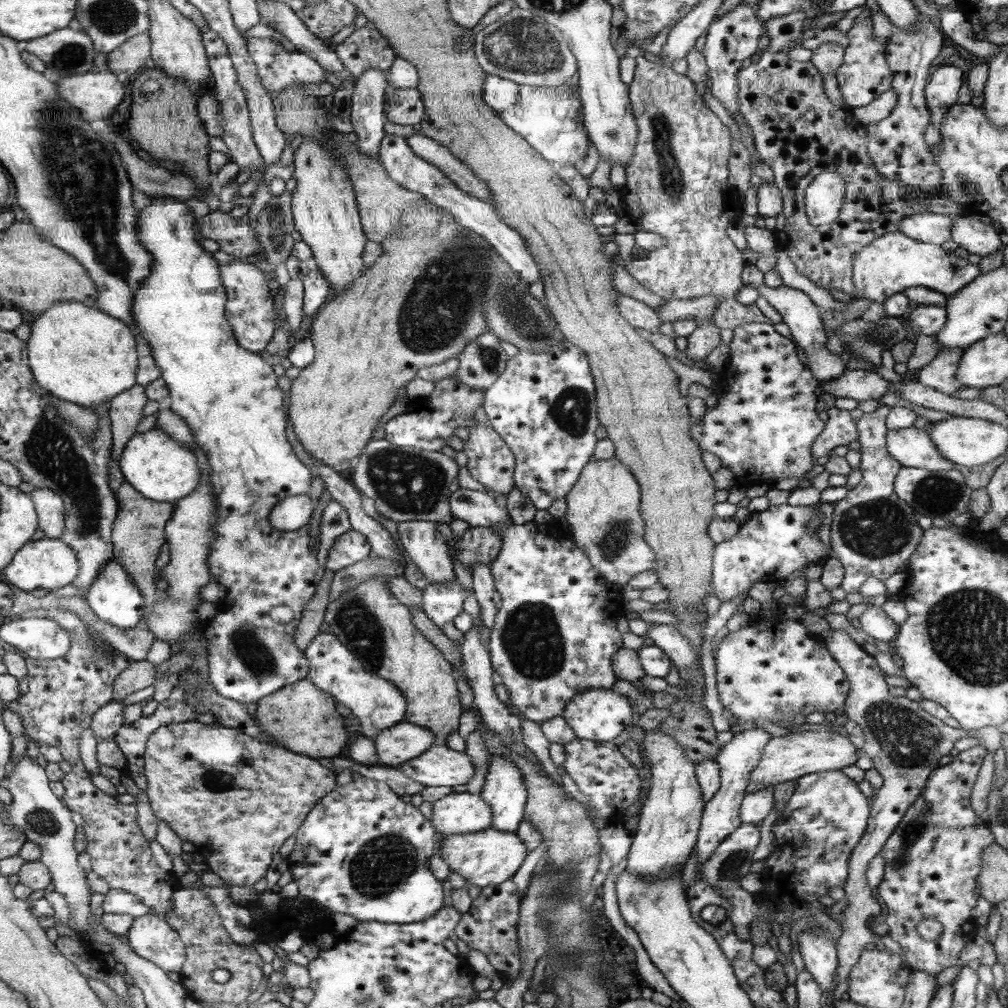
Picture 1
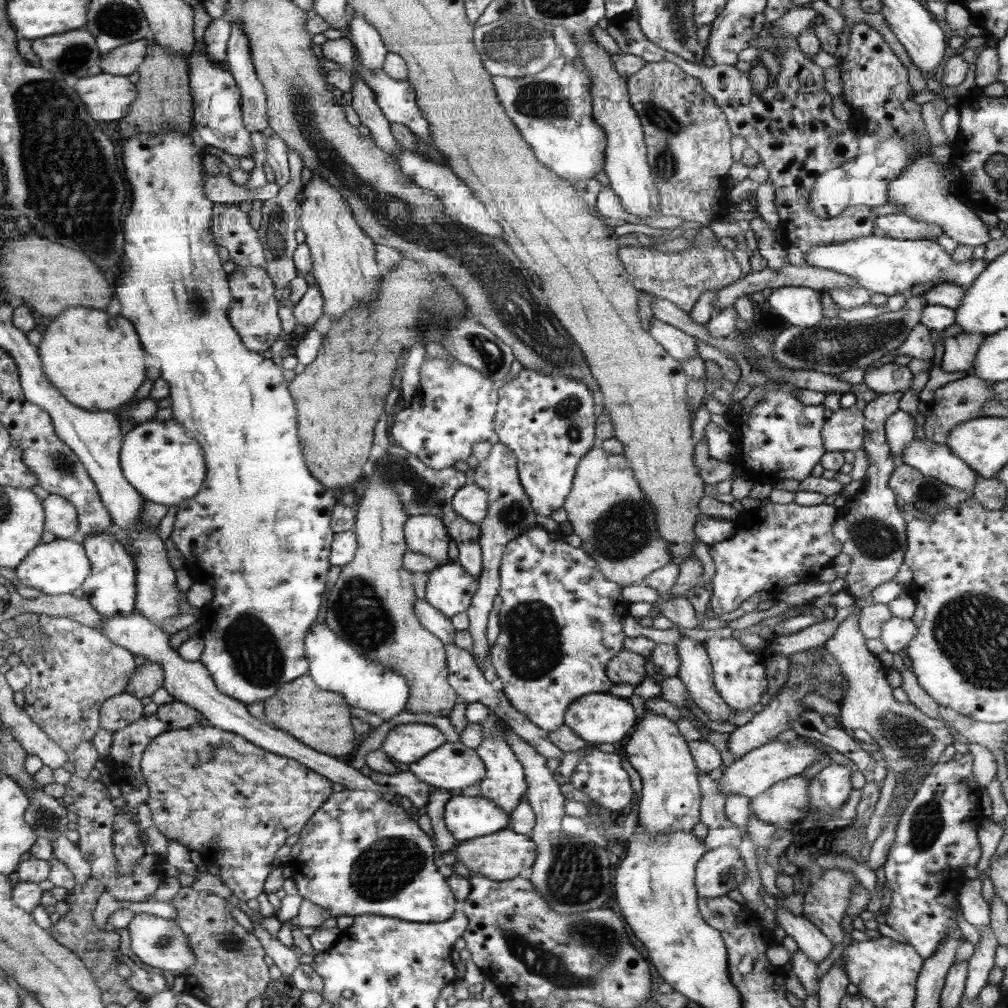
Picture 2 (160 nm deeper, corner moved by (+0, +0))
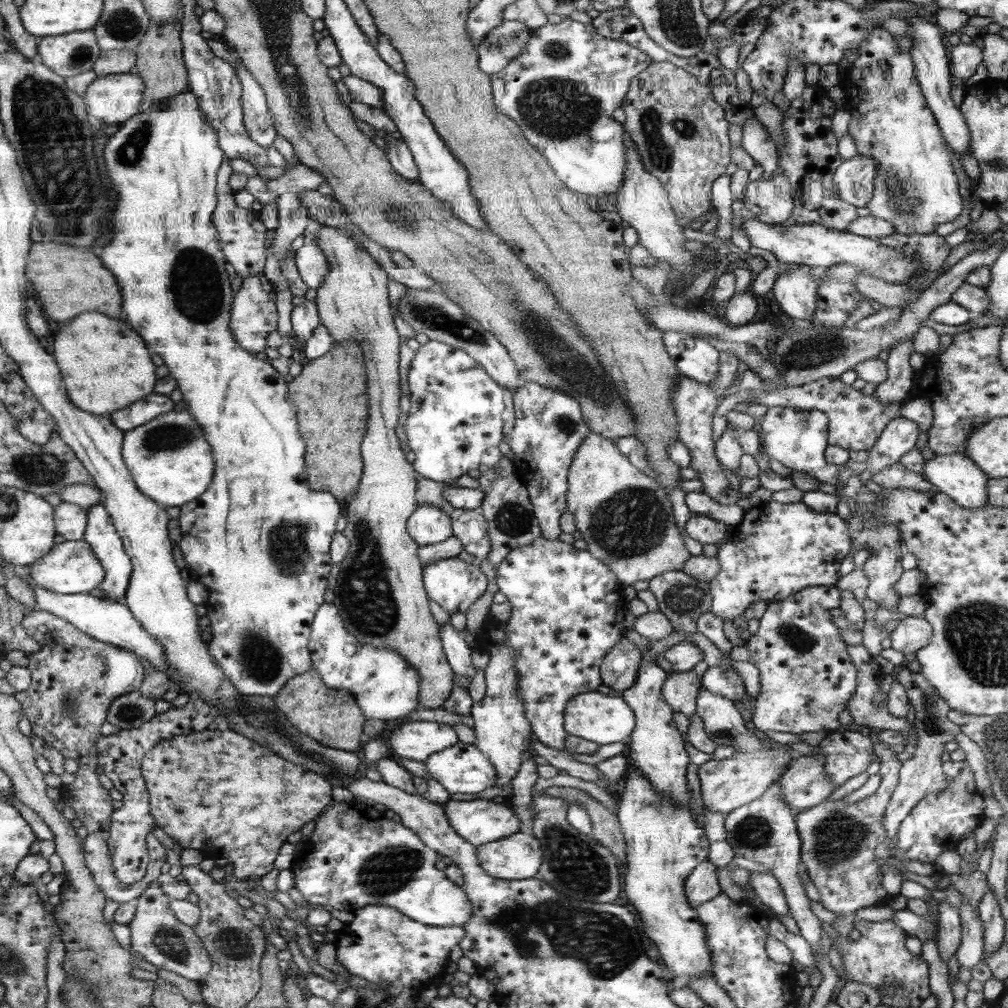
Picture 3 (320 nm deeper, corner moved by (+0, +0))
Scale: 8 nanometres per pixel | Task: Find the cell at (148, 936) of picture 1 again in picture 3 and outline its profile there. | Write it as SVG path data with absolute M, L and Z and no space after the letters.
M154 881L138 897L135 903L135 915L128 928L131 930L131 946L145 959L160 968L169 970L198 984L210 973L212 959L201 938L195 933L195 928L183 923L169 907L170 898L164 894L159 881Z

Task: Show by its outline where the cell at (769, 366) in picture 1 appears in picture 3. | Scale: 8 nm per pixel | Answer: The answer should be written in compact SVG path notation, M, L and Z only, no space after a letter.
M790 406L769 407L761 420L761 446L774 460L792 468L793 473L807 474L819 482L835 484L842 465L829 463L825 459L828 417L820 410L798 410Z

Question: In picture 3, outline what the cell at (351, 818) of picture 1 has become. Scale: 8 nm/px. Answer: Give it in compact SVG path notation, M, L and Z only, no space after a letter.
M359 797L348 802L333 801L320 815L315 818L316 825L310 839L296 851L289 868L294 874L295 887L309 904L352 913L366 905L388 905L428 926L465 926L472 919L473 903L465 890L434 866L440 855L426 846L416 831L384 816L370 818L370 802Z

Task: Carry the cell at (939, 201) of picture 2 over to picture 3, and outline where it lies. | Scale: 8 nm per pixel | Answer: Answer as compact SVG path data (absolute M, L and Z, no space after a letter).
M883 31L871 33L864 38L859 51L858 58L850 68L852 72L848 72L850 82L858 88L848 88L843 95L847 100L845 108L851 114L848 134L854 138L858 155L872 157L878 167L873 180L872 198L867 204L868 210L874 218L891 222L896 233L934 233L939 224L952 222L965 206L958 193L958 176L944 145L941 130L916 80L914 62L910 53L899 48L894 36Z

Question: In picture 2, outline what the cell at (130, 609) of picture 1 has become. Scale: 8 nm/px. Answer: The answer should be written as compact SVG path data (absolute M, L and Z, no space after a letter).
M112 532L92 534L90 538L86 538L86 542L82 542L81 544L85 548L89 562L92 564L92 573L85 584L81 586L85 592L84 597L88 599L88 602L90 602L101 615L107 617L117 617L118 615L126 616L127 614L136 612L137 566L132 556L130 556L130 553L112 536Z

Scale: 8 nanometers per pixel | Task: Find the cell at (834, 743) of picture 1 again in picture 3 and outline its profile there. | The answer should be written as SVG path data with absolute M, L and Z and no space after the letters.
M787 745L787 750L767 748L754 752L738 752L729 759L713 758L700 764L698 777L700 778L700 796L705 808L728 814L737 808L750 804L760 798L766 789L786 772L790 761L793 761L792 749Z

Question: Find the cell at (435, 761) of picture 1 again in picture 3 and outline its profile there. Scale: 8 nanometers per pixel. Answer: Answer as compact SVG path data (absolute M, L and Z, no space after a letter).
M461 740L449 749L434 753L425 761L430 776L435 779L450 794L478 794L486 788L492 788L497 783L497 769L490 762L489 755L475 744L466 744Z

